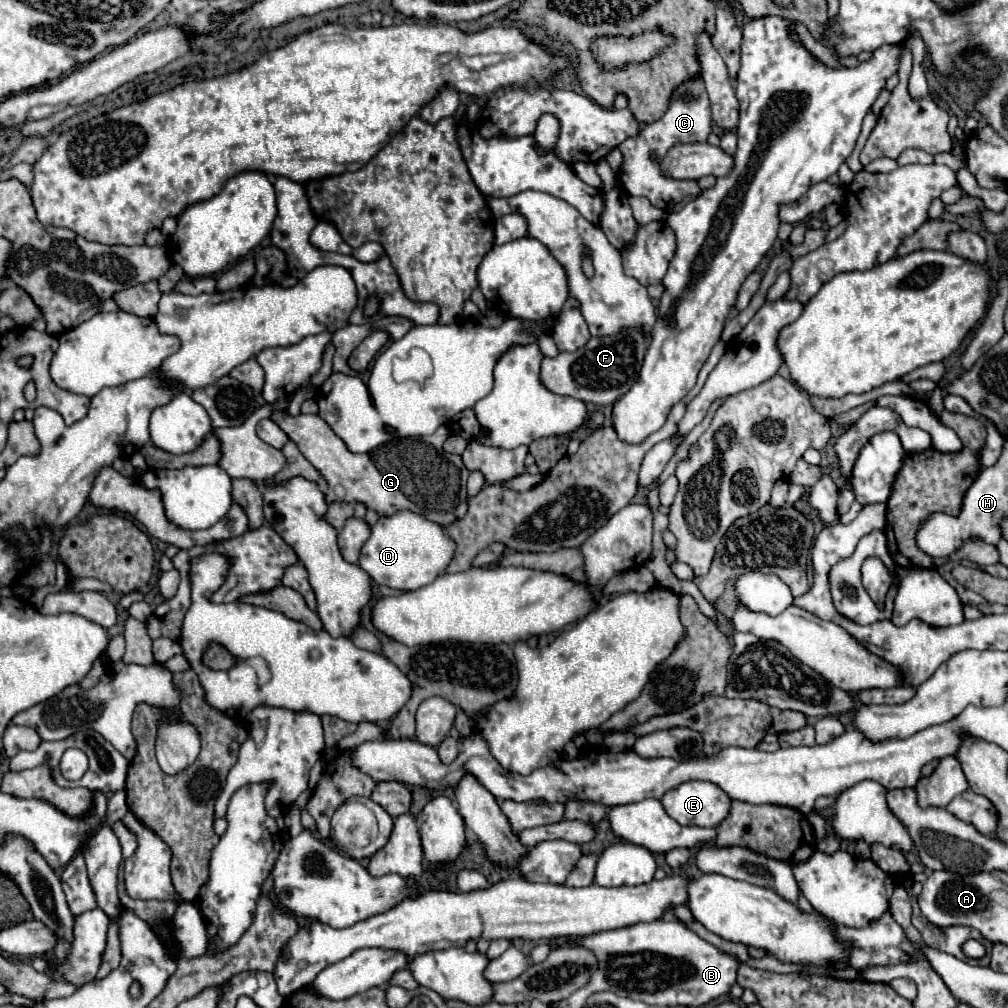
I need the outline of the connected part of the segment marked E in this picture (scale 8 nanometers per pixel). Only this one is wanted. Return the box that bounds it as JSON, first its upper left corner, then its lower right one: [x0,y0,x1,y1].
[660,782,730,828]

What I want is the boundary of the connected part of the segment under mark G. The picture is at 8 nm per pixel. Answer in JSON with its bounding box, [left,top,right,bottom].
[272,410,468,528]

